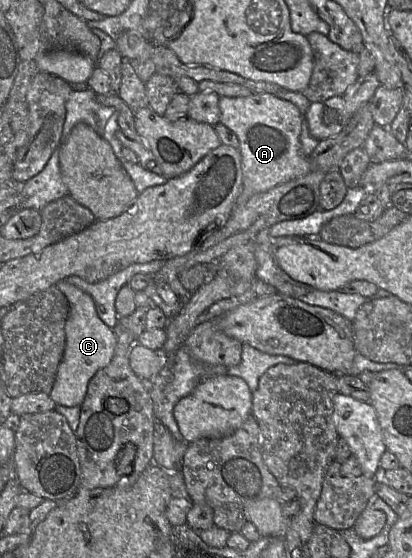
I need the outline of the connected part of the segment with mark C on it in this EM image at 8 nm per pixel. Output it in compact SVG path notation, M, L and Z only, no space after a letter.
M65 279L57 282L56 285L68 299L70 309L65 323L66 346L50 397L55 404L81 407L90 379L99 369L111 362L115 353L117 338L114 331L98 316L91 295L68 283Z

